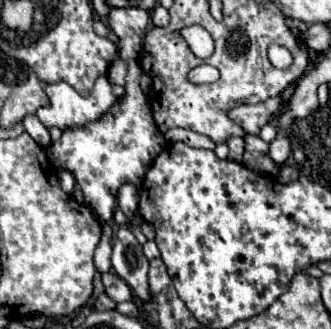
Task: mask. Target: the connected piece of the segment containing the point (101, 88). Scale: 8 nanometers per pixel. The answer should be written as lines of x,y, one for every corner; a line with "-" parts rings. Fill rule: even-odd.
101,77
95,81
89,95
79,95
69,83
45,83
45,93
49,103
37,109
37,117
45,127
77,127
87,121
95,121
101,117
117,97
111,91
111,83

